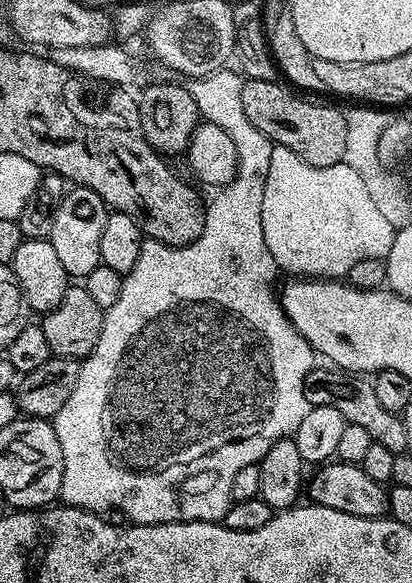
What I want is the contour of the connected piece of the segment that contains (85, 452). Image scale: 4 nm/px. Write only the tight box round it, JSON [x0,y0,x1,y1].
[52,68,315,526]

